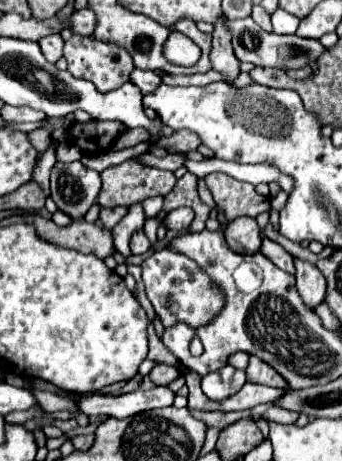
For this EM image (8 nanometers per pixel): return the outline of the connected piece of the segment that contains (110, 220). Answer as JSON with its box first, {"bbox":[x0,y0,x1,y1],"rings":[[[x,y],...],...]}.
{"bbox":[100,207,128,229],"rings":[[[102,207],[100,209],[100,221],[106,229],[112,229],[124,215],[128,213],[128,207],[114,207],[114,209],[106,209]]]}

